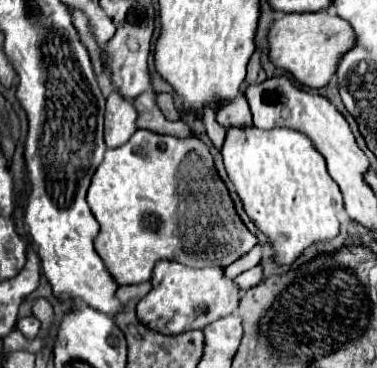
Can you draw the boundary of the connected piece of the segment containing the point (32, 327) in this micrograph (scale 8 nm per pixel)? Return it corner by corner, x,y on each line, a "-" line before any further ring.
24,317
24,319
20,319
18,329
22,331
22,335
26,339
34,339
38,335
38,331
40,331
40,321
36,317

